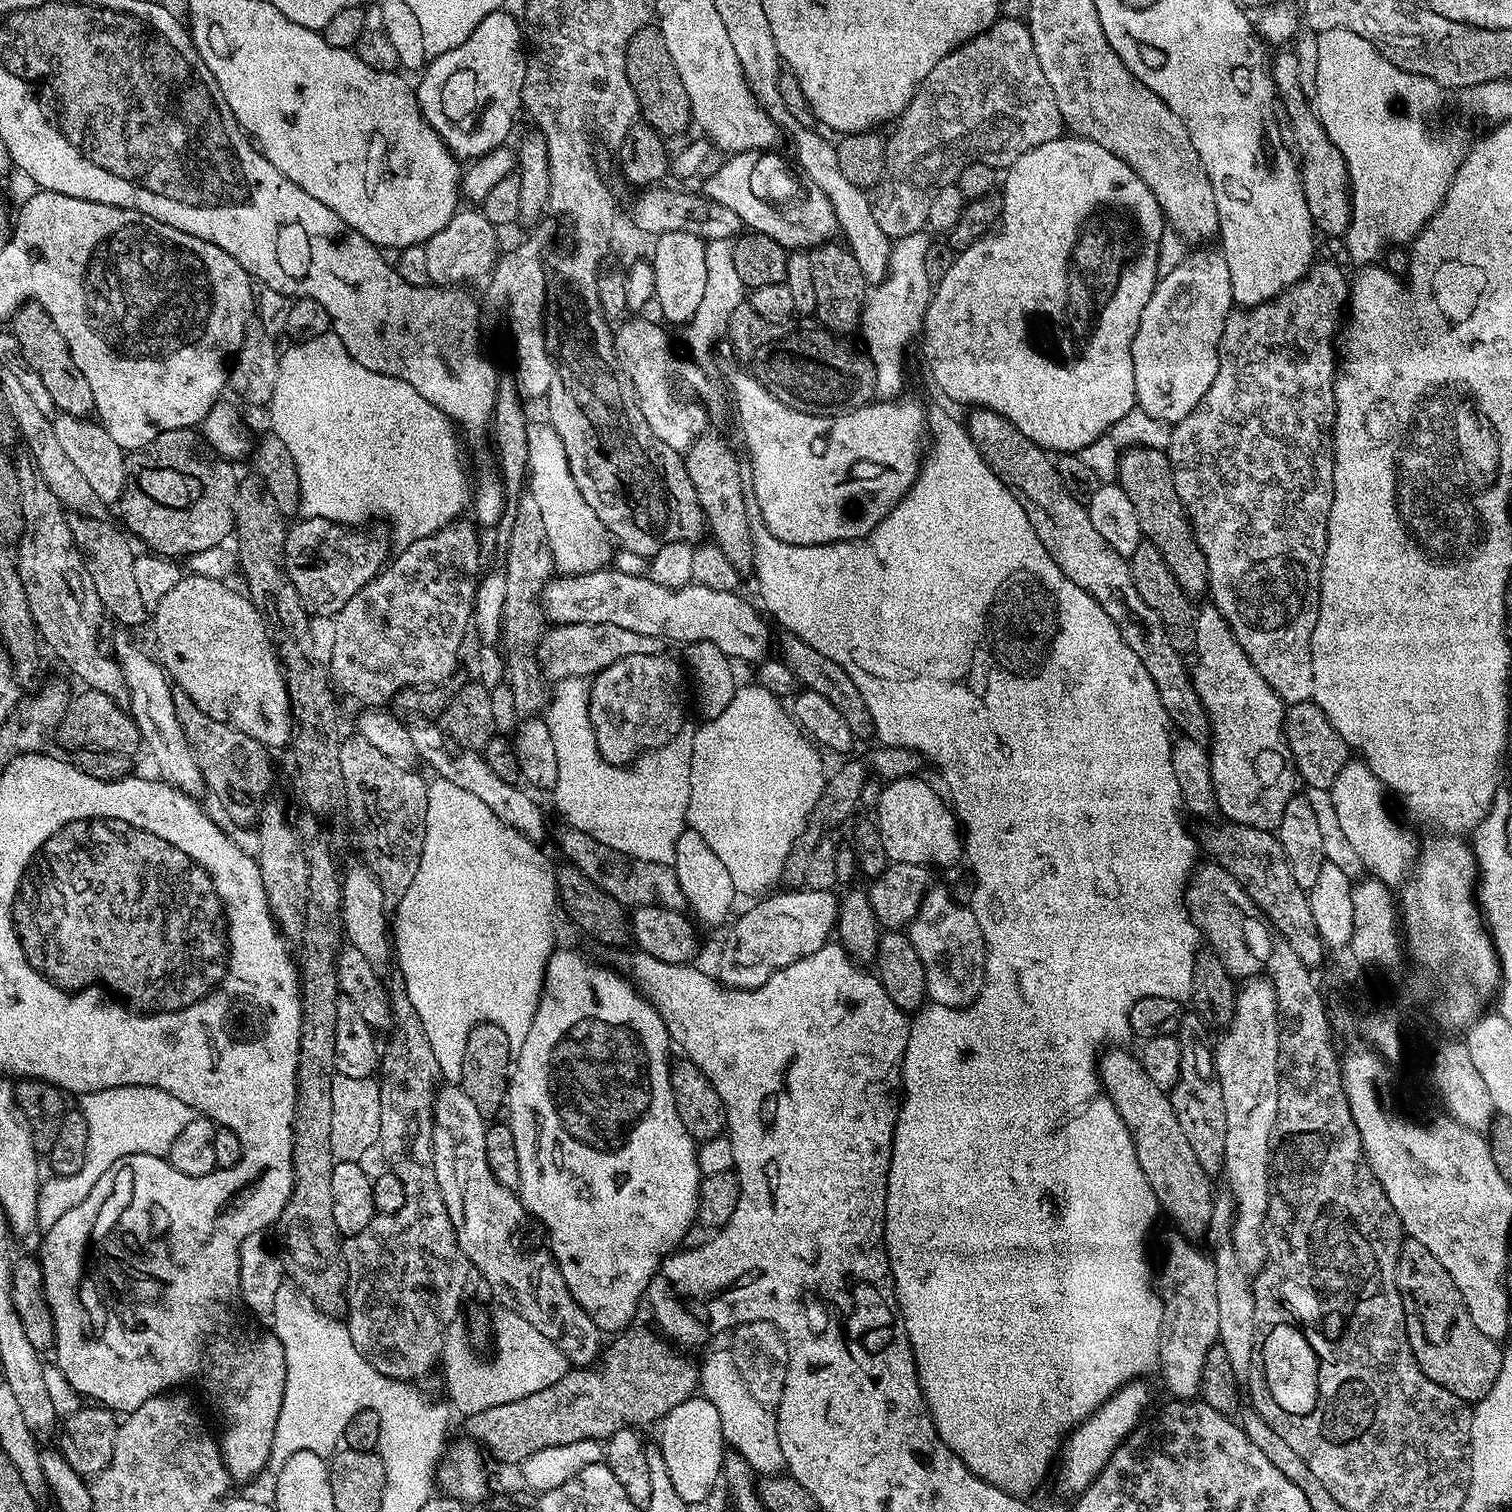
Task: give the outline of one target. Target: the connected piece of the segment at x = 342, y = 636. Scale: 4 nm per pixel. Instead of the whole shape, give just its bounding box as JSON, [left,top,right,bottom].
[326,519,482,710]

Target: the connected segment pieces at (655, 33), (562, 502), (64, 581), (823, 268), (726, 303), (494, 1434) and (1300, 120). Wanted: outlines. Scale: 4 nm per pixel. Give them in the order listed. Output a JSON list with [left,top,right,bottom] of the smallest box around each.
[[626,27,693,138],[527,422,613,574],[13,450,129,707],[808,243,866,334],[682,240,746,372],[464,1327,700,1466],[1271,50,1352,237]]

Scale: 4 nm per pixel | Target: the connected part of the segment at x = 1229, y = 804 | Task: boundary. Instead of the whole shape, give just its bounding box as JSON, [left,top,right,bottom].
[1191,602,1298,830]

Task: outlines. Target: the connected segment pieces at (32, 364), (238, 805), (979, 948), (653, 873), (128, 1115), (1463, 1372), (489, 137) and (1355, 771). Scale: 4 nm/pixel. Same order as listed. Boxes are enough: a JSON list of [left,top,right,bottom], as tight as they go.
[[10,303,96,417],[172,687,274,826],[906,887,984,1008],[556,826,685,910],[36,1086,198,1230],[1396,1238,1504,1402],[415,10,528,162],[1330,758,1418,890]]

